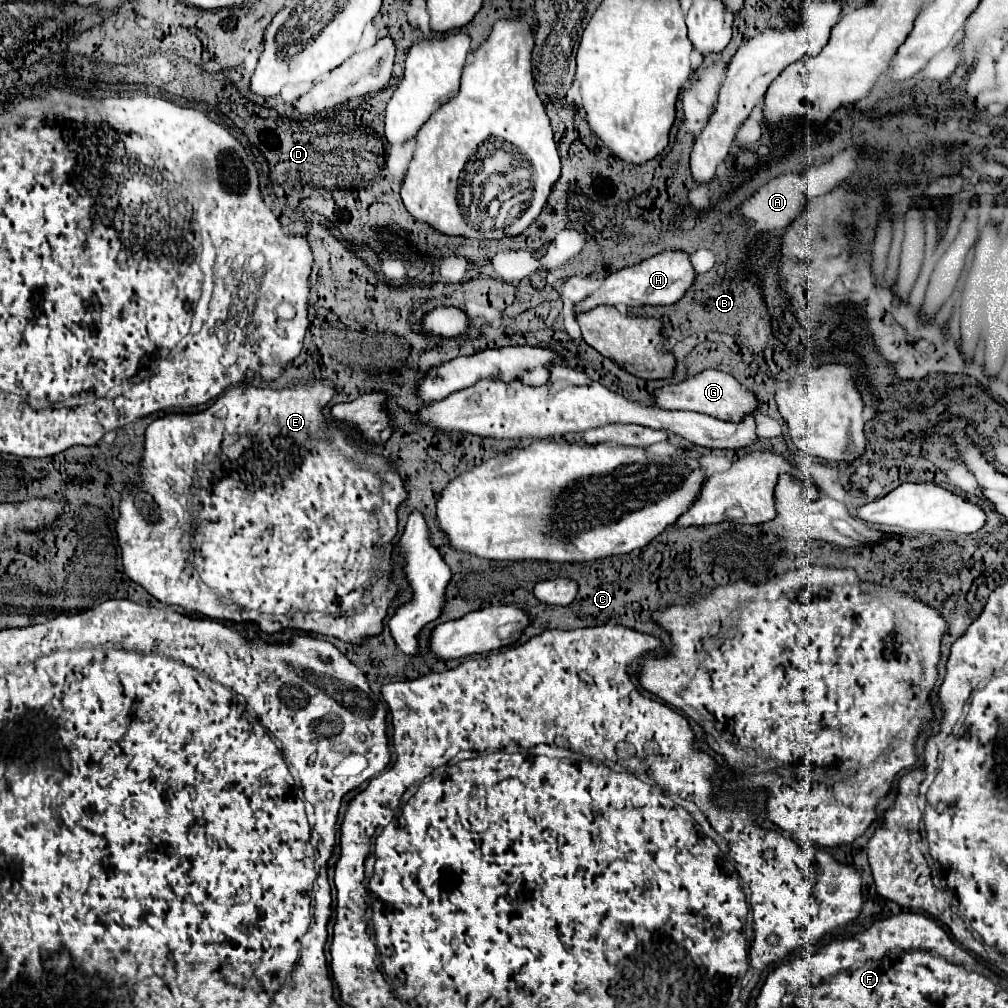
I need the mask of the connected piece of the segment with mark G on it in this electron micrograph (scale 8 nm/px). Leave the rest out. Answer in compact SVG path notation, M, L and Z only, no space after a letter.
M706 370L680 384L666 384L658 388L656 406L668 408L668 410L692 410L692 412L714 416L718 420L726 420L726 422L742 422L746 416L754 416L760 402L754 396L754 392L742 388L734 376L726 372L718 372L718 370Z

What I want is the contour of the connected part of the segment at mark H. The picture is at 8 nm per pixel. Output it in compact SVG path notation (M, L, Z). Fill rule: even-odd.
M662 252L656 254L636 266L624 268L620 272L608 274L602 282L602 286L598 290L594 290L588 298L584 298L582 302L578 302L574 306L574 316L588 312L600 304L608 304L608 306L618 306L618 304L626 304L626 306L644 306L644 304L674 304L678 302L684 292L688 290L688 286L694 282L694 268L690 264L690 256L684 252Z

